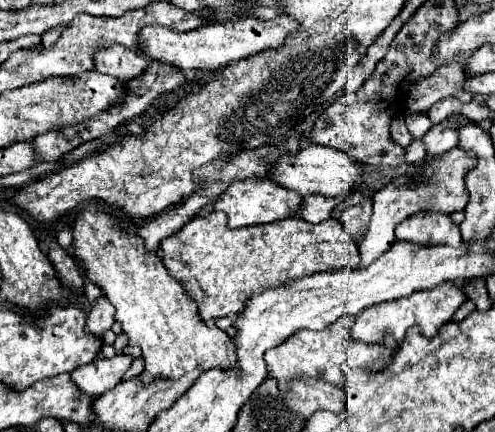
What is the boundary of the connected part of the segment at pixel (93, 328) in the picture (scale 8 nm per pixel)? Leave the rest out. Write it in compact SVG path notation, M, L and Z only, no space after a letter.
M100 298L98 302L92 304L92 310L86 320L86 332L102 338L112 324L114 324L114 308L108 304L106 298Z

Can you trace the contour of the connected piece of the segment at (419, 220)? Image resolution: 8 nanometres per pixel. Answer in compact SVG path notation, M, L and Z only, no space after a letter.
M410 216L410 220L402 222L398 226L396 238L402 242L412 242L416 246L428 248L428 246L452 246L460 248L460 228L452 224L450 216Z

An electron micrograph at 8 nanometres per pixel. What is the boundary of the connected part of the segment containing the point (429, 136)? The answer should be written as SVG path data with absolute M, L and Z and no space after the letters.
M444 120L426 132L422 142L426 146L426 156L432 158L432 156L440 156L440 154L452 150L458 144L458 138L456 138L454 128L450 128L450 124L446 124L446 120Z

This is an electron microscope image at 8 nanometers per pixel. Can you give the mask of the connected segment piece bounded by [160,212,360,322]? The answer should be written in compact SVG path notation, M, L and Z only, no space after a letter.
M210 212L208 216L190 220L172 236L164 238L160 242L160 249L164 265L174 278L183 282L186 293L194 296L200 306L202 320L206 322L230 314L240 314L246 308L248 298L264 292L266 288L278 288L288 280L324 272L328 268L356 268L360 260L356 240L338 218L328 218L320 224L310 224L300 218L284 218L270 224L254 224L232 230L226 226L226 214Z

